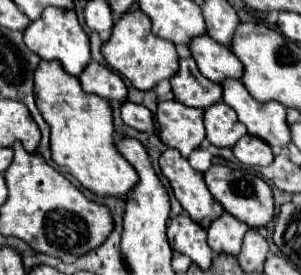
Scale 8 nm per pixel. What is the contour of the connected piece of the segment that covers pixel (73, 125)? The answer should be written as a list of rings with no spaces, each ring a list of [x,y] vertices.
[[[59,61],[39,63],[35,71],[35,99],[43,119],[51,127],[53,161],[59,167],[67,167],[75,179],[97,195],[125,197],[137,183],[137,173],[117,149],[113,111],[109,103],[99,95],[85,93],[79,79],[67,75]]]

